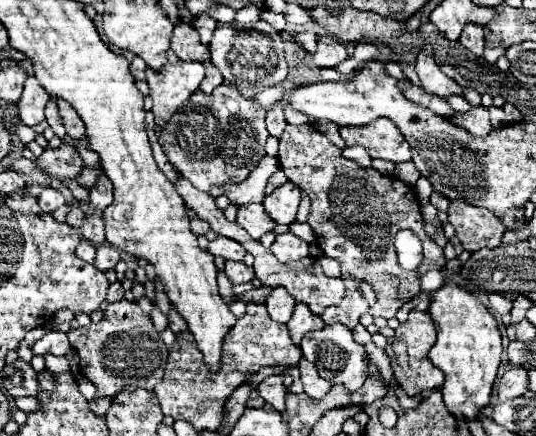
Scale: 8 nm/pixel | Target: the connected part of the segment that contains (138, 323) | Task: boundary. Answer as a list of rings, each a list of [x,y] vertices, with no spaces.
[[[119,300],[105,308],[103,320],[91,326],[73,328],[69,342],[77,350],[83,374],[97,386],[97,396],[117,396],[117,392],[133,392],[139,388],[153,390],[167,364],[167,346],[155,330],[151,318],[139,308],[137,302]]]

